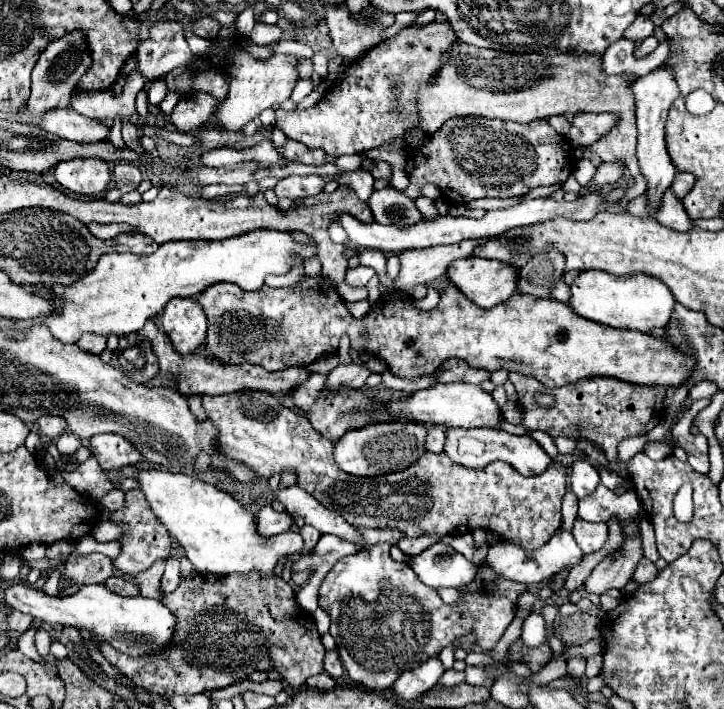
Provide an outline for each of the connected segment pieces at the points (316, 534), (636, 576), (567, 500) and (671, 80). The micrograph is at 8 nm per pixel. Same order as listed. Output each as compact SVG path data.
M303 526L301 528L301 536L303 536L303 540L305 540L305 548L303 548L303 554L307 554L307 552L311 552L313 550L313 546L317 544L317 540L321 538L321 532L319 530L315 530L313 526Z
M643 558L639 564L637 564L637 568L635 568L635 572L633 572L633 580L637 582L637 584L645 584L645 582L651 582L655 576L657 576L657 566L653 564L653 562L649 562L647 558Z
M569 490L563 498L563 530L571 530L577 518L577 496Z
M661 66L641 78L635 80L633 84L633 94L637 100L637 158L639 158L639 166L643 176L647 178L647 198L651 206L657 206L663 192L671 186L673 176L675 176L675 166L667 154L667 142L665 142L665 122L667 122L667 112L671 108L671 104L675 102L675 98L679 96L679 88L677 88L677 80L675 74L669 66Z

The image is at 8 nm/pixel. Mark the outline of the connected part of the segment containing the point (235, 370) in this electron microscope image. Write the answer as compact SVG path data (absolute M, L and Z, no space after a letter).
M149 320L139 334L141 334L141 338L147 338L153 344L153 350L157 354L161 372L163 374L171 372L175 376L177 390L183 396L187 396L187 394L231 394L231 392L239 392L239 390L267 390L267 392L271 392L275 396L283 396L285 398L289 394L289 390L293 390L301 380L305 380L309 376L309 370L307 368L299 368L299 366L293 366L293 368L281 370L281 372L267 372L261 366L249 366L249 364L225 366L223 362L203 358L197 352L193 352L193 354L177 354L177 350L173 350L173 344L169 342L169 338L157 328L157 324L153 320Z

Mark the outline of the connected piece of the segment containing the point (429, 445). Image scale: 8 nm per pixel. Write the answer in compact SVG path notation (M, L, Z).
M427 426L425 448L429 452L443 452L443 444L445 444L445 428L441 428L441 426Z

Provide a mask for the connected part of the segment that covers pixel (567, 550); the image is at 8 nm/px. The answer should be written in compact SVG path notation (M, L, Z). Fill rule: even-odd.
M559 530L557 534L553 534L553 538L541 550L535 550L535 552L525 552L523 548L513 546L509 542L497 542L497 544L489 546L485 564L491 570L495 570L501 578L509 578L513 582L521 582L525 586L531 586L531 584L539 584L539 582L549 580L553 574L557 574L565 566L575 566L579 560L581 560L581 548L577 546L575 538L569 536L569 532Z

